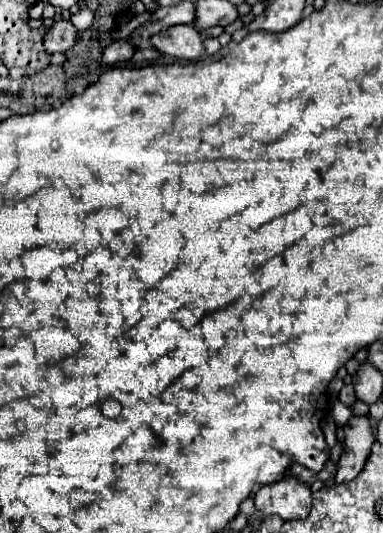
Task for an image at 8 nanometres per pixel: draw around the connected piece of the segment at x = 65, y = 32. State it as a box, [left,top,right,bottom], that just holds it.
[44,19,78,53]

